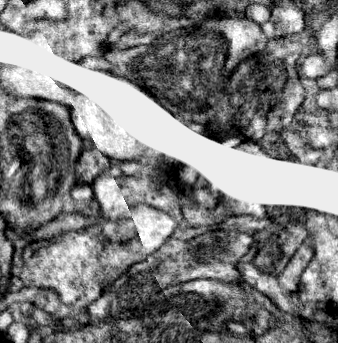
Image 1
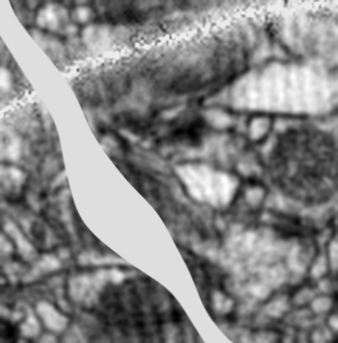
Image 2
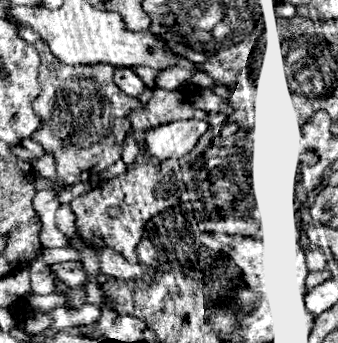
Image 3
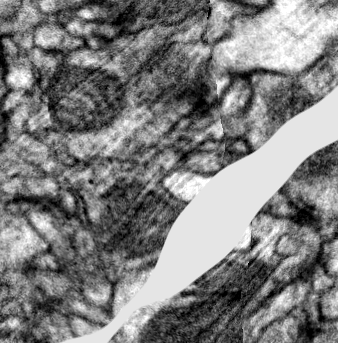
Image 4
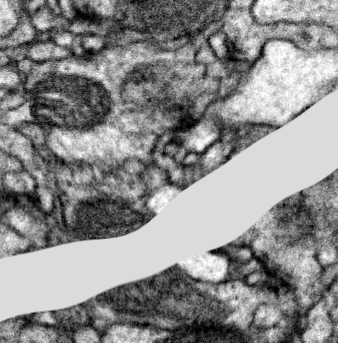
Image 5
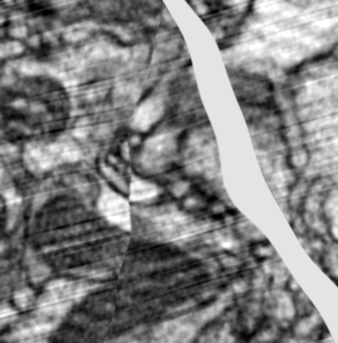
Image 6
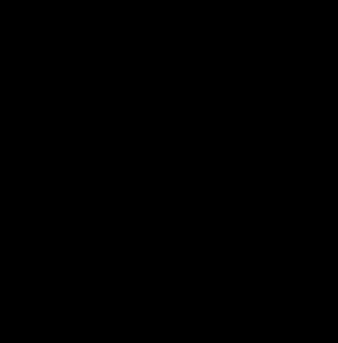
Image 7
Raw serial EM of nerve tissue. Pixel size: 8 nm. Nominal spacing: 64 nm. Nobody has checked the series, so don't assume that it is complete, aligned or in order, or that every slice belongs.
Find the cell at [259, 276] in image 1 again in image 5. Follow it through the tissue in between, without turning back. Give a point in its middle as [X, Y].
[36, 340]

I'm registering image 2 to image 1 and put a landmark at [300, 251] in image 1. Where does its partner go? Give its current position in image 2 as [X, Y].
[14, 226]

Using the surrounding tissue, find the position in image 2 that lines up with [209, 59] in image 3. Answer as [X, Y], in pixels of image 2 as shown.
[184, 97]

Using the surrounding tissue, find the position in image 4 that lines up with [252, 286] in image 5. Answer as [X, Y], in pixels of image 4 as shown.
[276, 217]

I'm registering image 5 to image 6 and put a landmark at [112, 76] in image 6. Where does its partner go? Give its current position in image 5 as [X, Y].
[161, 77]

